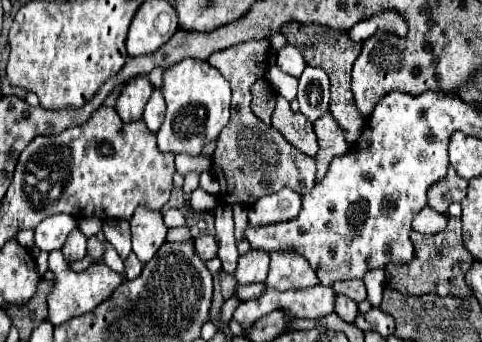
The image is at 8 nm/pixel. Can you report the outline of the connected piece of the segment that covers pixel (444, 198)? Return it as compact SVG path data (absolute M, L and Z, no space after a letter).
M450 167L448 177L436 181L428 189L428 205L438 213L446 213L450 203L460 203L466 197L466 185L466 179L458 177L456 171Z

